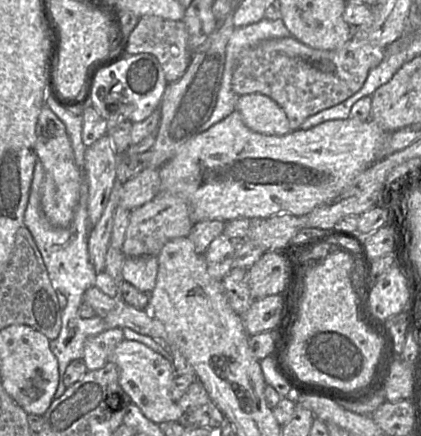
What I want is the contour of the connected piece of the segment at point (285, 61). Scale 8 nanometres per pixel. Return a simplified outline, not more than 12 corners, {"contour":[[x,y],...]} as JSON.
{"contour":[[356,29],[314,49],[292,36],[239,54],[232,90],[268,96],[292,131],[357,93],[385,48]]}

